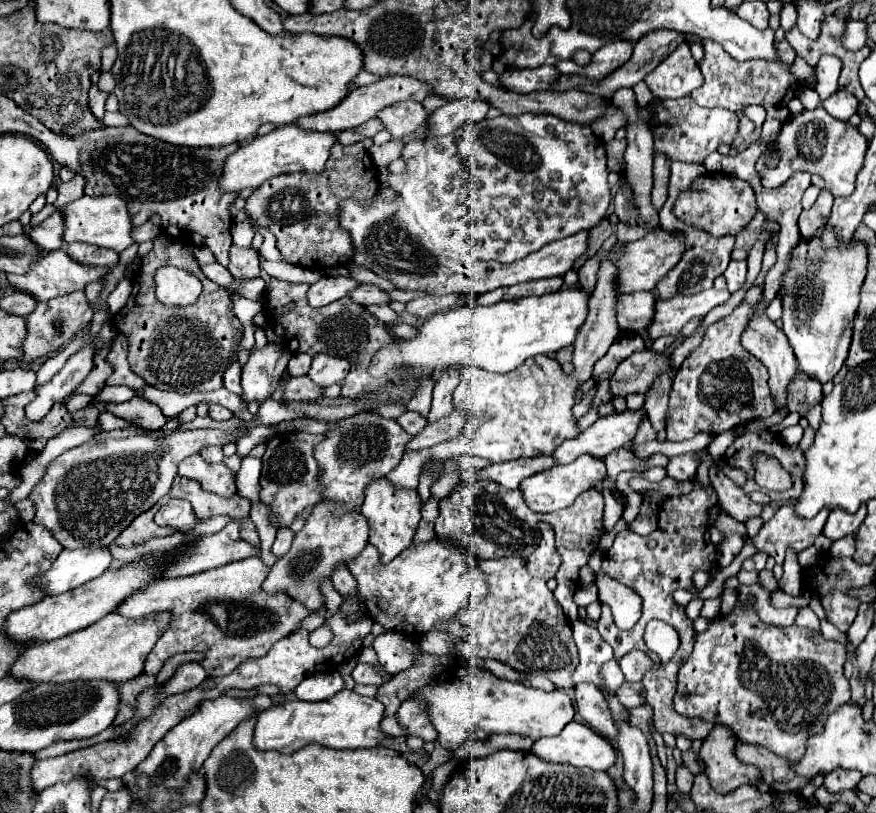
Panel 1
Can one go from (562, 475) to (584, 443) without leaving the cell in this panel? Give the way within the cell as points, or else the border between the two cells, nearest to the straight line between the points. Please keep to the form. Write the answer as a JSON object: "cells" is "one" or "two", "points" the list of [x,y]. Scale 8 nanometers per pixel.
{"cells":"two","points":[[558,463],[570,464],[571,462],[574,462],[579,456],[585,454],[590,454],[595,458],[604,459]]}

